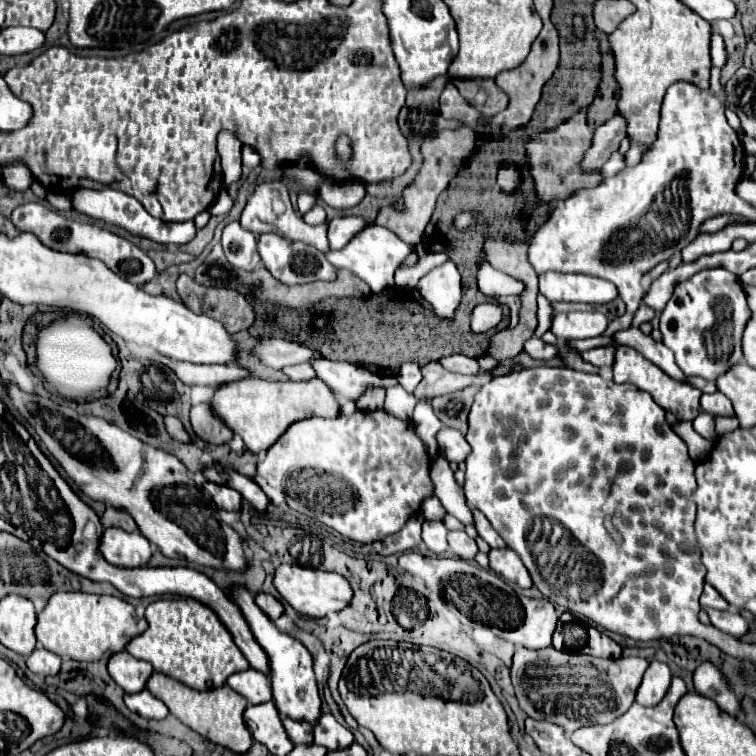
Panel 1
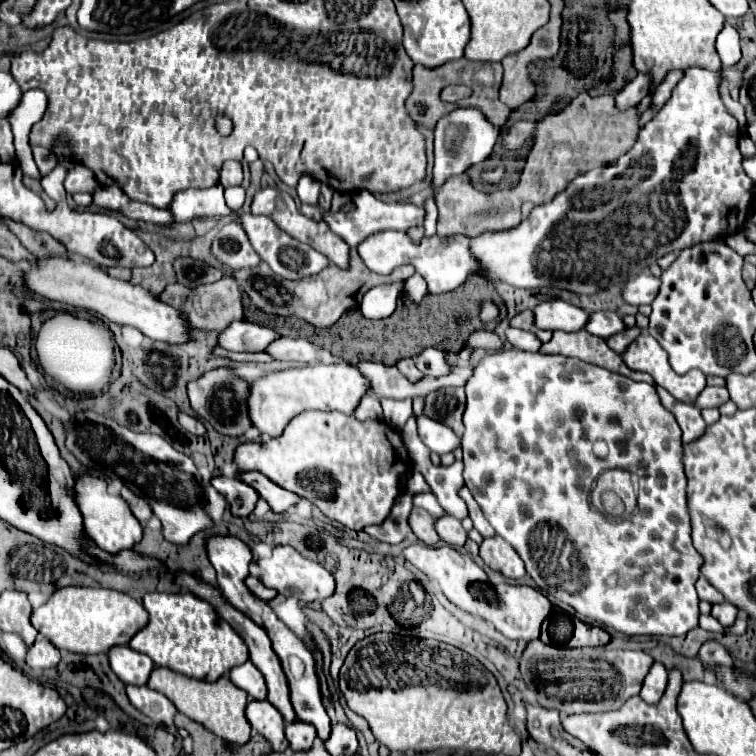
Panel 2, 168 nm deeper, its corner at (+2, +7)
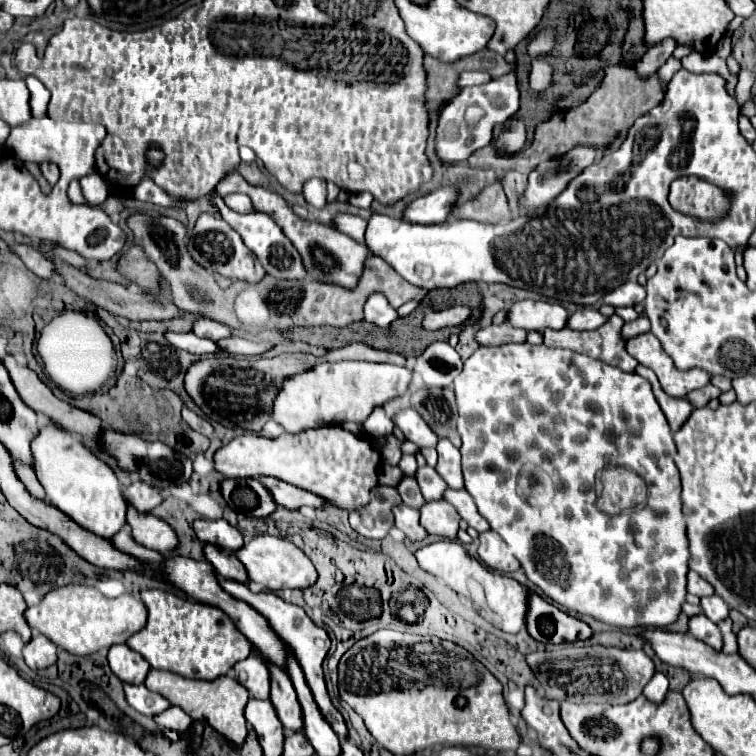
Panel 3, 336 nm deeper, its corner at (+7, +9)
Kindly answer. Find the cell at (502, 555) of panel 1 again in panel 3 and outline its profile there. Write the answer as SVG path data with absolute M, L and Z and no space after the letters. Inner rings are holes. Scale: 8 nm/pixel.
M493 530L479 534L479 558L497 572L505 572L511 574L515 570L519 570L519 560L511 554L511 550L507 548L507 544L503 542L503 538L499 538L499 534L495 534Z

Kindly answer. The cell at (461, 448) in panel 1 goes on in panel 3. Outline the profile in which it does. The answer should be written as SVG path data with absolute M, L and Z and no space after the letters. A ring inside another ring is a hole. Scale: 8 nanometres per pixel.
M413 408L399 410L395 414L393 422L401 428L401 432L405 434L405 438L411 440L411 442L415 442L419 448L437 446L437 442L439 442L437 434L427 426L427 422L423 422L423 418L419 418L417 410L413 410Z

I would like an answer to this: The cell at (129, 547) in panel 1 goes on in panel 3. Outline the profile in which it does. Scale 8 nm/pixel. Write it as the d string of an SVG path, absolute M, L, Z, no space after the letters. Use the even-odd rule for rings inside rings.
M43 418L31 450L35 458L35 474L45 488L47 500L71 520L107 540L127 524L127 502L123 500L113 468L101 462L73 434L55 426L49 418Z

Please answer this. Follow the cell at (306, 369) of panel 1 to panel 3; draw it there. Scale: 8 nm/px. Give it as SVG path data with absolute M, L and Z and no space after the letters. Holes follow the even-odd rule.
M167 332L167 340L181 348L181 350L187 350L191 354L225 354L223 348L219 348L219 344L211 342L211 340L203 340L191 332L187 334L173 334L173 332Z

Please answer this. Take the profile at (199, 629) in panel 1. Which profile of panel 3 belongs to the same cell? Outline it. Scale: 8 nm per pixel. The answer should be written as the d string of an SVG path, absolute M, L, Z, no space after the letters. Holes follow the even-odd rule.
M143 590L141 600L149 610L147 626L127 640L127 646L139 652L151 668L169 670L185 678L215 680L227 674L235 662L251 654L251 642L239 634L235 624L215 606L181 598L165 590Z

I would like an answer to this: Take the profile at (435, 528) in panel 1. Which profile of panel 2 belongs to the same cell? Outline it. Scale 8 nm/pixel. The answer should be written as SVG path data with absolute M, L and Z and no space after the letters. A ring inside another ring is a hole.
M414 508L412 514L408 516L408 524L410 524L412 532L418 536L418 540L422 540L424 544L434 546L440 540L434 530L434 518L426 510Z

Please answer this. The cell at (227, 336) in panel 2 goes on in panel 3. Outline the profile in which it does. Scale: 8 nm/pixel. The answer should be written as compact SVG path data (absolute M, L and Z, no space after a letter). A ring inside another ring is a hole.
M197 318L195 320L195 326L193 326L193 332L199 336L199 338L209 338L213 342L221 340L221 338L229 338L233 336L231 330L221 324L221 322L215 322L215 320L207 320L207 318Z

